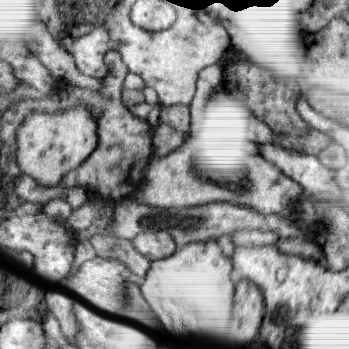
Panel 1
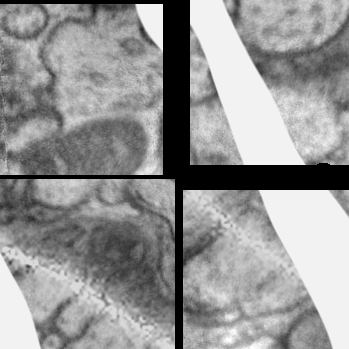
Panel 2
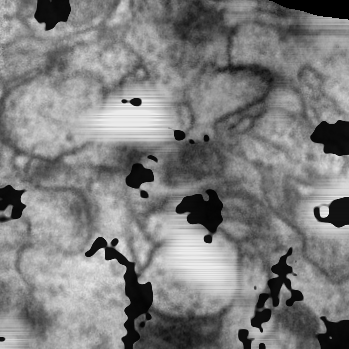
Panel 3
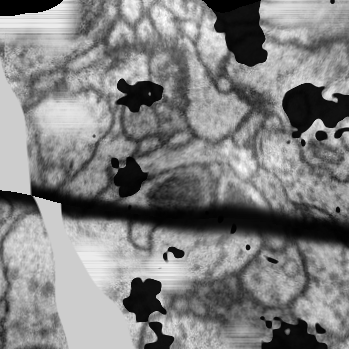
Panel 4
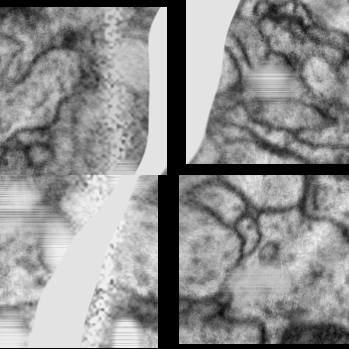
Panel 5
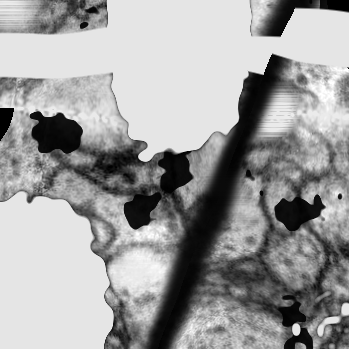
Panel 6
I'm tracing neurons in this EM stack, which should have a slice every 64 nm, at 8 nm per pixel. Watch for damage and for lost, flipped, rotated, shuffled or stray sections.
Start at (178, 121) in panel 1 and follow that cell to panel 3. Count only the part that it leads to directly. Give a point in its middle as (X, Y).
(179, 121)

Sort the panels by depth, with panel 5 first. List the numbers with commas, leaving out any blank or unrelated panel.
5, 2, 4, 6, 3, 1

